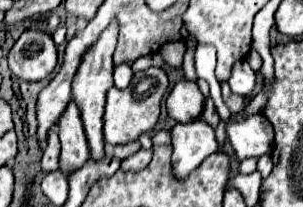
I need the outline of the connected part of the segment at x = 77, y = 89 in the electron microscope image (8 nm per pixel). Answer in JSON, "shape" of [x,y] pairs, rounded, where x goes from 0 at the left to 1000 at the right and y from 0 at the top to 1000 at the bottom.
{"shape":[[[370,97],[363,126],[323,174],[323,193],[284,242],[284,261],[271,271],[271,300],[257,319],[257,348],[244,367],[238,396],[238,454],[244,483],[257,493],[257,522],[271,541],[271,589],[277,589],[277,628],[290,657],[290,696],[297,696],[297,763],[337,763],[343,754],[343,686],[337,686],[337,531],[350,502],[350,444],[376,415],[370,386],[370,261],[383,242],[383,184],[389,184],[389,106]]]}

